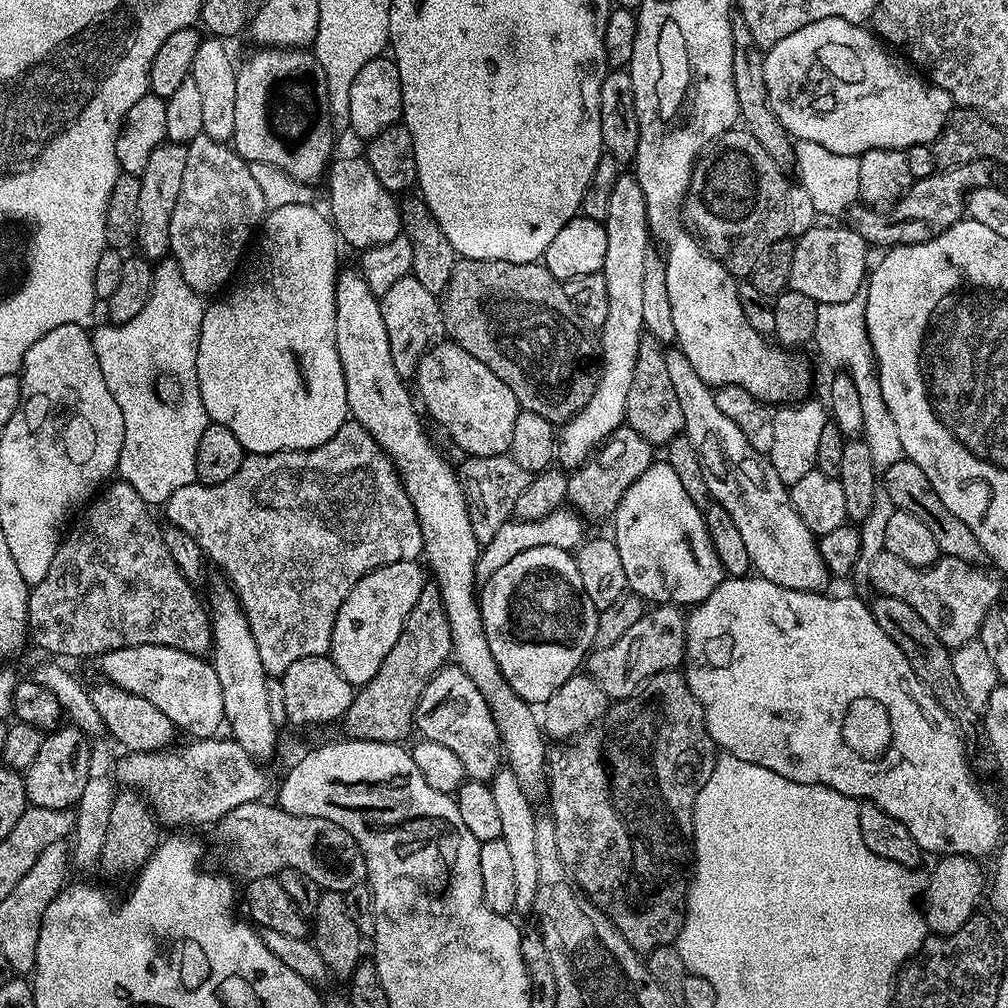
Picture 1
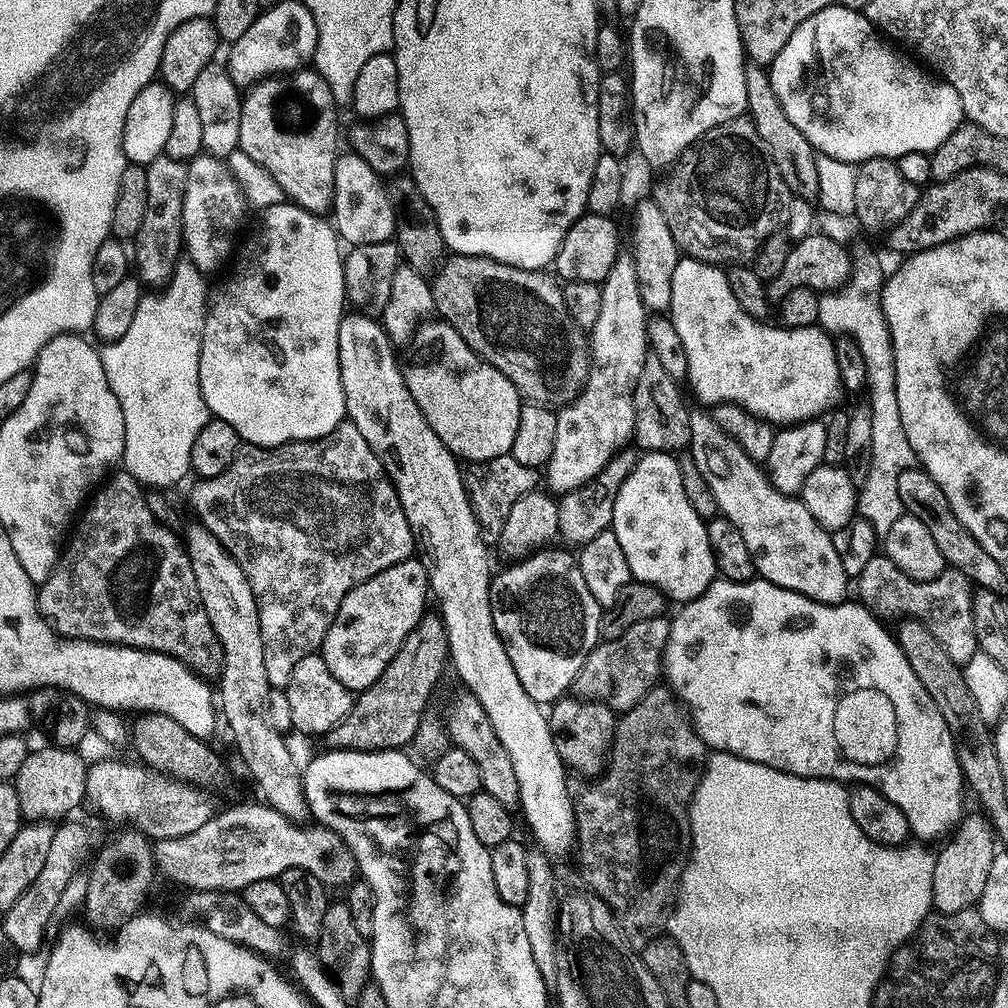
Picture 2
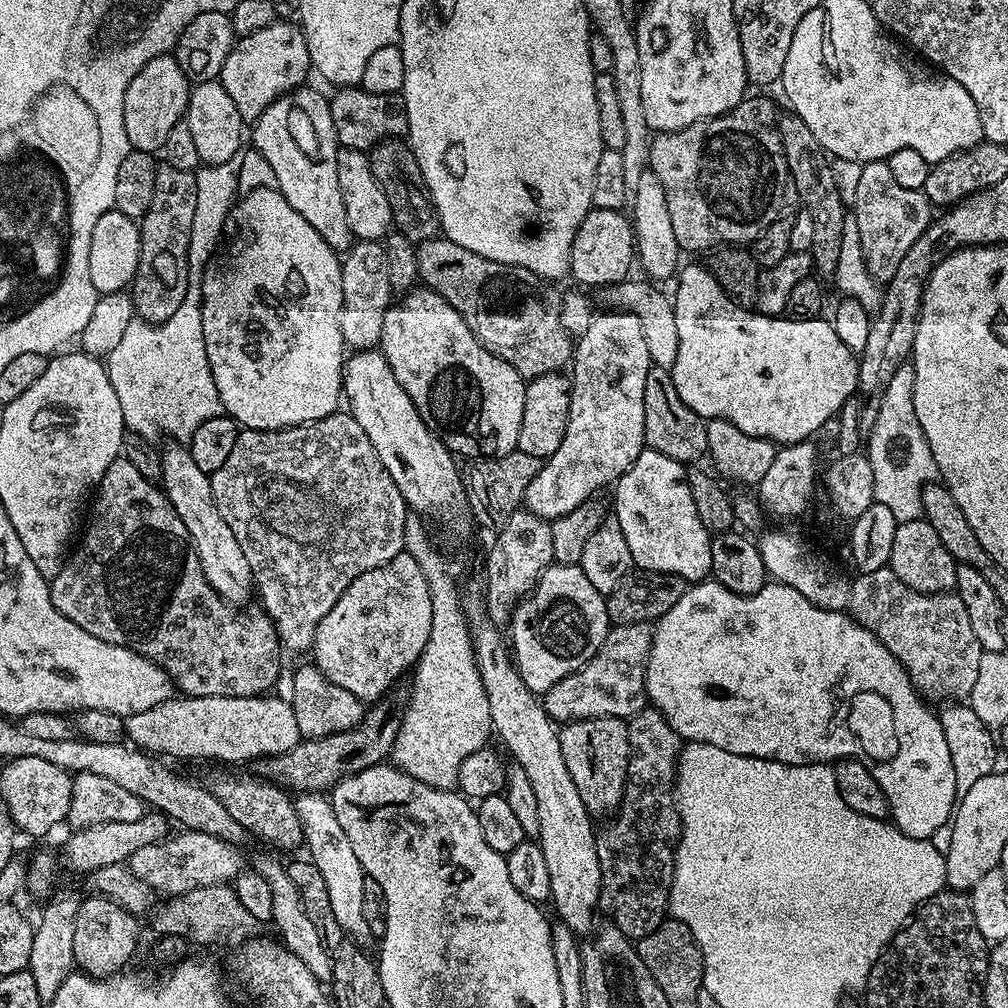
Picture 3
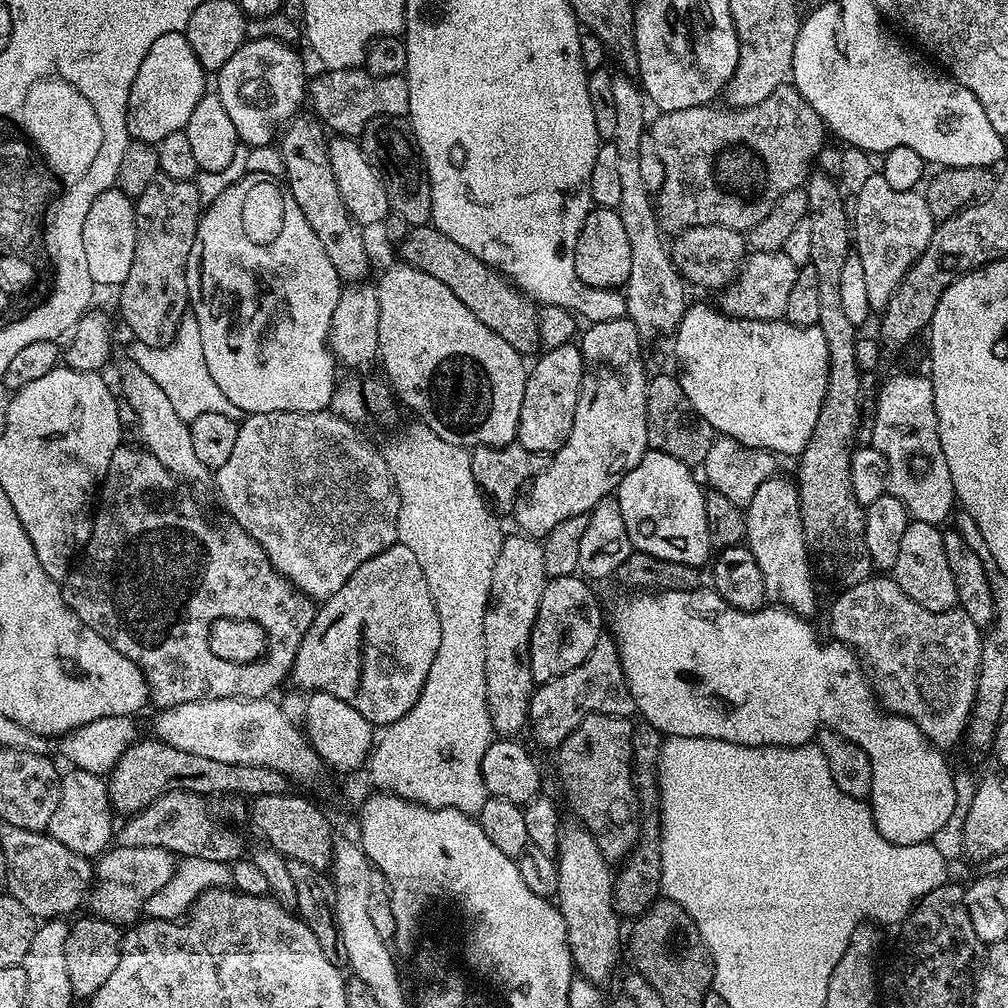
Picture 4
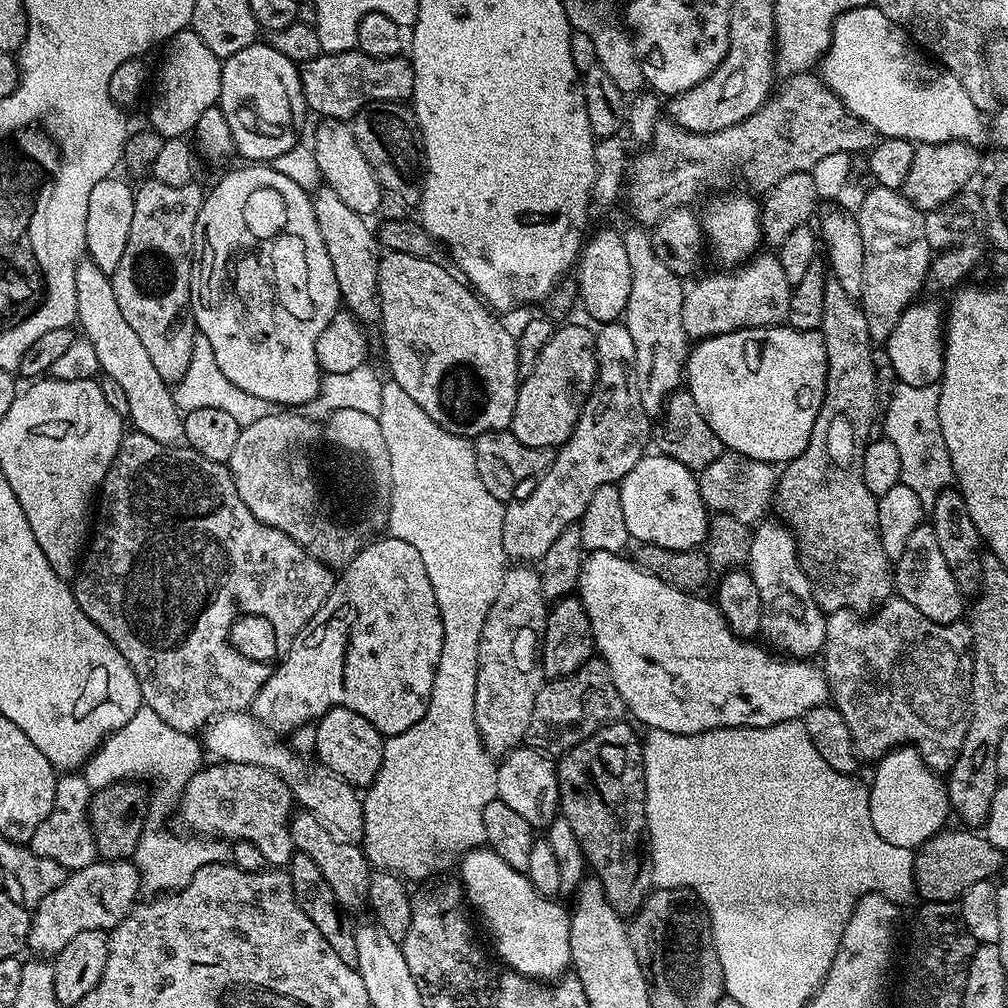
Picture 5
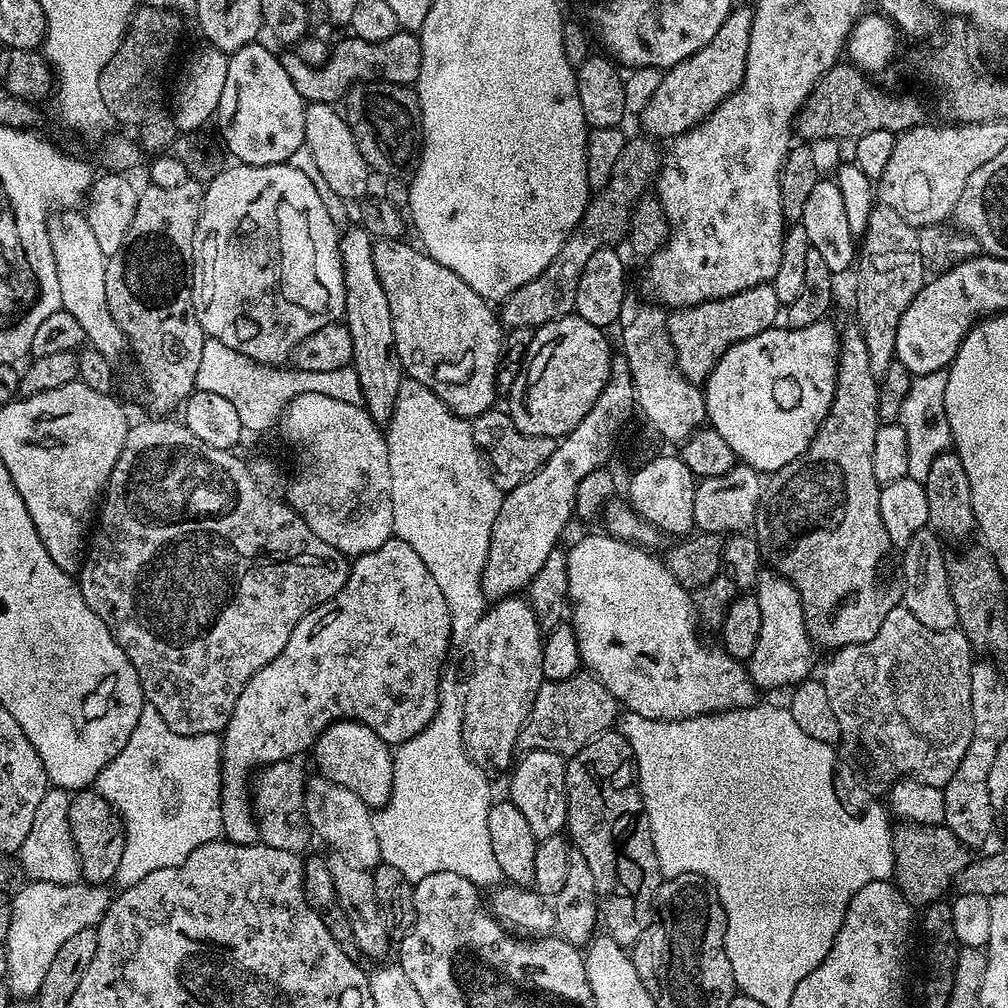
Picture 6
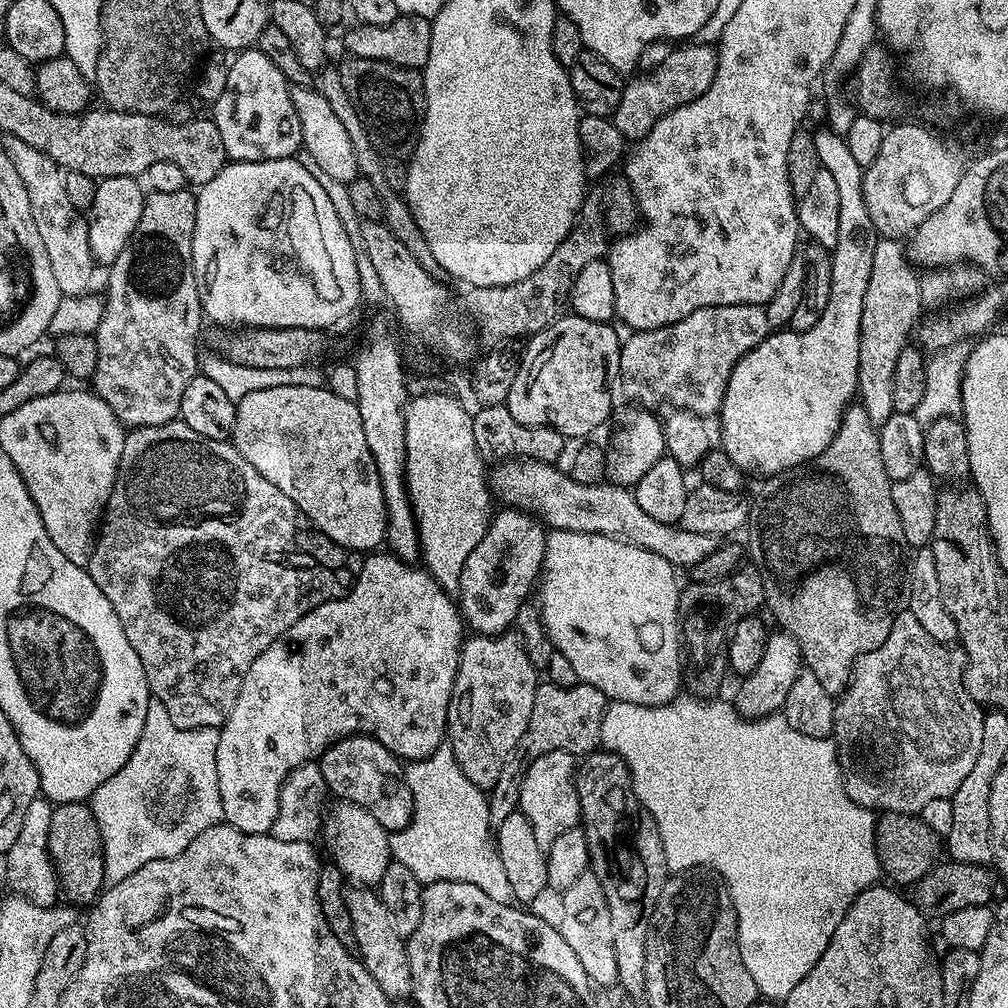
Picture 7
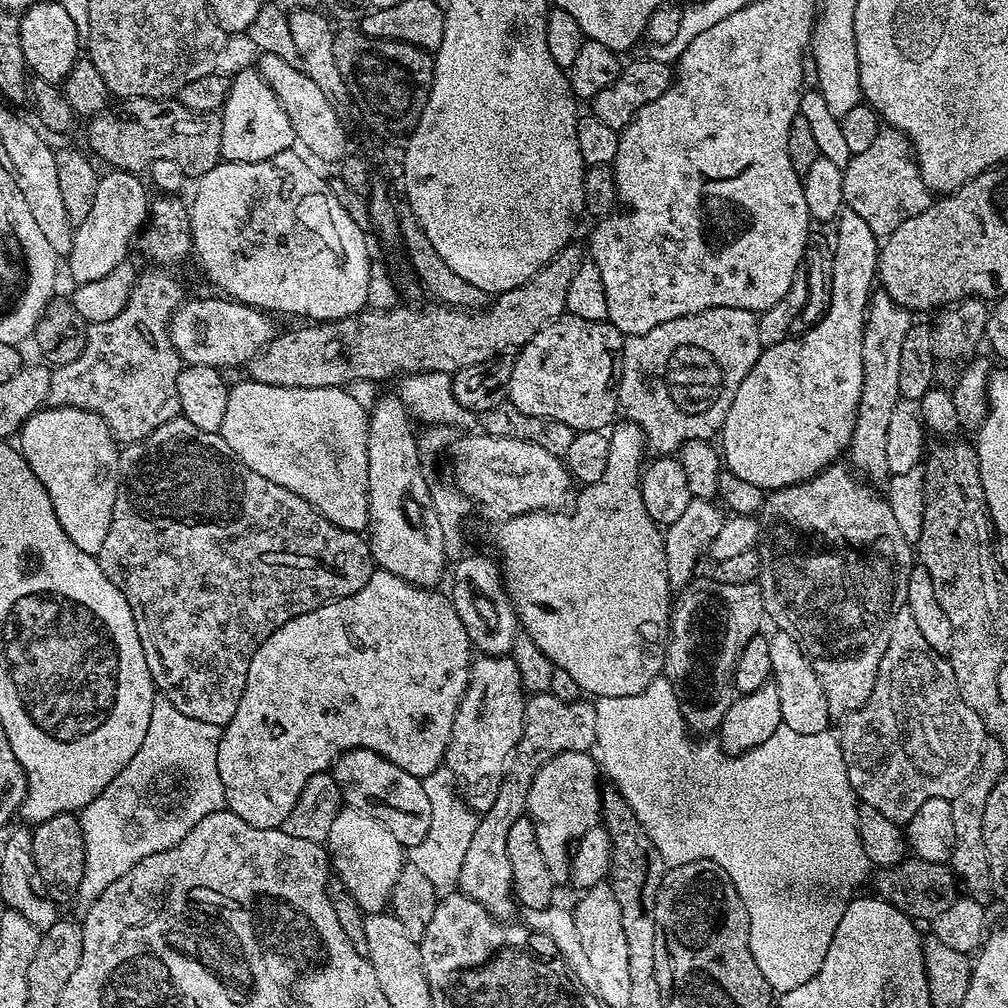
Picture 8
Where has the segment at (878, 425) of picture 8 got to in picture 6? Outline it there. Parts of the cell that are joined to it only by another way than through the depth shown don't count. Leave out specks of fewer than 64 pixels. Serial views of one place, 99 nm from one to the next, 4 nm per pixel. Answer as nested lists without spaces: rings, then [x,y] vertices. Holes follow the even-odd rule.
[[[883,206],[873,207],[868,228],[858,244],[858,267],[856,272],[856,316],[855,323],[860,325],[862,338],[866,340],[866,351],[870,354],[870,370],[877,378],[882,377],[887,367],[896,359],[895,338],[902,314],[914,301],[914,296],[926,281],[922,254],[918,250],[918,231],[907,224],[894,210]]]

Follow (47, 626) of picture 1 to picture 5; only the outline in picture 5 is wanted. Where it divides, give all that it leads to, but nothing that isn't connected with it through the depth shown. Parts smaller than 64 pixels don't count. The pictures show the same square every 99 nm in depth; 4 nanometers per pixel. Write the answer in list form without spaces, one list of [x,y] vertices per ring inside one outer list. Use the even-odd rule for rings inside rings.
[[[135,430],[129,431],[118,446],[118,454],[114,454],[114,462],[110,462],[110,470],[98,489],[98,511],[94,516],[90,543],[83,553],[76,578],[71,581],[74,598],[78,606],[82,606],[86,618],[90,618],[94,626],[104,631],[106,638],[114,642],[118,654],[126,658],[130,670],[134,670],[141,701],[147,708],[154,710],[154,714],[158,714],[158,718],[162,718],[166,726],[174,726],[174,730],[193,734],[207,728],[217,716],[225,716],[228,712],[243,712],[251,705],[258,690],[262,690],[270,674],[274,674],[277,662],[288,655],[294,638],[298,638],[310,618],[318,614],[333,583],[333,569],[311,556],[302,545],[294,542],[294,538],[282,534],[282,530],[266,526],[261,520],[254,518],[254,514],[250,514],[246,502],[242,502],[234,486],[232,471],[227,464],[210,462],[210,458],[202,458],[202,454],[192,448],[163,444]]]

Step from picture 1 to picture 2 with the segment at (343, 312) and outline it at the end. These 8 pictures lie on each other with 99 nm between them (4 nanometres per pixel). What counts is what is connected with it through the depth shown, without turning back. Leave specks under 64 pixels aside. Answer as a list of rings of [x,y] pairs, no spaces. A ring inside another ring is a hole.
[[[348,314],[338,326],[338,362],[342,374],[344,391],[344,411],[347,419],[358,426],[358,434],[366,438],[366,446],[382,462],[388,479],[396,487],[406,522],[411,526],[418,541],[418,552],[424,562],[428,575],[428,587],[434,600],[440,603],[438,615],[444,622],[448,635],[448,655],[451,667],[456,667],[460,680],[465,684],[467,695],[473,696],[486,710],[498,742],[506,746],[510,754],[510,763],[514,765],[514,775],[518,777],[519,811],[524,812],[524,820],[536,839],[535,847],[549,858],[564,856],[577,847],[576,810],[574,796],[568,793],[568,776],[562,758],[554,746],[545,709],[522,690],[522,682],[510,666],[510,658],[504,649],[498,630],[494,630],[494,618],[490,610],[490,586],[494,575],[492,560],[488,557],[488,548],[484,545],[485,533],[480,531],[480,523],[472,512],[468,501],[468,492],[464,488],[464,477],[457,457],[452,455],[442,438],[430,430],[430,422],[418,410],[418,402],[410,395],[404,381],[404,369],[401,361],[396,361],[397,349],[386,334],[383,323],[368,314]]]

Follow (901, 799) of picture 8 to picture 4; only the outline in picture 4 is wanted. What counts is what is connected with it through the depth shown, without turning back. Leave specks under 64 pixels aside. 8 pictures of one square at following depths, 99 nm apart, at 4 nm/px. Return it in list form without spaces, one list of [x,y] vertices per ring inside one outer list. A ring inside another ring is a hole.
[[[873,574],[867,580],[858,582],[854,586],[844,588],[841,596],[832,604],[832,632],[837,641],[848,645],[855,651],[856,657],[860,659],[860,663],[871,683],[872,690],[876,694],[879,707],[887,710],[889,713],[897,716],[905,716],[907,720],[912,720],[914,726],[918,726],[918,730],[922,730],[922,734],[931,744],[935,744],[941,750],[949,750],[955,746],[956,742],[961,740],[962,735],[968,726],[968,717],[972,714],[972,703],[976,701],[976,683],[978,682],[978,674],[980,673],[980,646],[982,643],[982,629],[972,619],[970,614],[966,614],[959,606],[946,610],[945,612],[935,612],[934,610],[926,610],[926,606],[918,606],[918,602],[914,602],[914,598],[907,596],[903,590],[888,574]]]

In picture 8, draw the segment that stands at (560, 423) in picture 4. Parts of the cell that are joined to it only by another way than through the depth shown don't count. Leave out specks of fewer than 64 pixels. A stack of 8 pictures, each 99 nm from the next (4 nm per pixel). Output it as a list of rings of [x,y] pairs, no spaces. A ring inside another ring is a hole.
[[[563,315],[515,353],[507,399],[522,414],[566,422],[577,432],[599,432],[618,416],[618,365],[625,337],[603,320]]]

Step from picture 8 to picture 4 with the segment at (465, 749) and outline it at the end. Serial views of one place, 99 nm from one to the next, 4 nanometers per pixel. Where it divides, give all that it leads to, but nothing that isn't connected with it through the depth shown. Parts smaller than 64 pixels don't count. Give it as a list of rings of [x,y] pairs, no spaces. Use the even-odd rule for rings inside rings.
[[[505,535],[502,550],[498,550],[498,562],[494,562],[494,578],[490,582],[488,613],[484,619],[486,702],[493,733],[504,738],[525,731],[528,722],[528,707],[534,691],[528,647],[544,586],[550,579],[542,563],[543,543],[535,536],[515,535]]]

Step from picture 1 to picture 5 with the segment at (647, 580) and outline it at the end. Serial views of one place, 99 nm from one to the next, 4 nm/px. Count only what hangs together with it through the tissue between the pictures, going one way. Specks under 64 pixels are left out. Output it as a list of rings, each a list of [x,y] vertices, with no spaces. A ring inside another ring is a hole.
[[[645,454],[619,481],[622,514],[626,517],[626,530],[636,544],[653,544],[666,550],[700,548],[708,538],[706,505],[702,502],[697,473],[682,462],[659,454]]]

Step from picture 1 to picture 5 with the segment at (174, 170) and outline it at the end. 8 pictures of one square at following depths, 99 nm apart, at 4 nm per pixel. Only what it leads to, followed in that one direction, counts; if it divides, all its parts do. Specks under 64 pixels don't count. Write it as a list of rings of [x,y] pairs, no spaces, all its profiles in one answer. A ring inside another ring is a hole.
[[[148,178],[141,188],[135,189],[134,219],[130,221],[130,238],[118,270],[110,273],[114,298],[122,306],[122,318],[138,334],[146,354],[154,361],[158,374],[175,382],[186,374],[194,338],[198,335],[192,316],[192,282],[194,253],[192,240],[198,222],[198,210],[206,192],[196,182],[186,186],[166,186],[166,182]]]

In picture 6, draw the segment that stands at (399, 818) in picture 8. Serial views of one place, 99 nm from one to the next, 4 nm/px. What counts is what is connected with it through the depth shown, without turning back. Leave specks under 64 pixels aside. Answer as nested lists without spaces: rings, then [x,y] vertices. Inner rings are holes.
[[[340,720],[329,726],[318,737],[310,756],[316,759],[315,771],[338,786],[346,786],[353,794],[358,794],[362,802],[375,810],[388,801],[394,786],[393,749],[370,726],[357,720]]]

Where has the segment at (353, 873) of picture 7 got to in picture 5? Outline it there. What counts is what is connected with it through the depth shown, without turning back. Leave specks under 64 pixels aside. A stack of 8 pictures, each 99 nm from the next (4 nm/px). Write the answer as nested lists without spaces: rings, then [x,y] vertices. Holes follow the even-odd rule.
[[[248,710],[217,716],[202,732],[202,744],[207,755],[209,752],[212,758],[220,762],[229,760],[239,764],[262,766],[278,774],[278,778],[282,778],[282,782],[286,782],[286,786],[291,790],[293,801],[303,811],[314,814],[318,823],[324,829],[330,830],[330,834],[334,834],[338,842],[359,845],[364,838],[364,806],[361,793],[315,759],[307,760],[306,757],[291,752],[280,740],[283,739],[277,733],[269,732]]]

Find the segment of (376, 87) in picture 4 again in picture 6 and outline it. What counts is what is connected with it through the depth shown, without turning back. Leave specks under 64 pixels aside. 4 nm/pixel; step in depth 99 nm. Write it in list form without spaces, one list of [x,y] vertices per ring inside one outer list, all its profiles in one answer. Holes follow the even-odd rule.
[[[401,30],[392,35],[389,40],[382,42],[366,42],[351,34],[345,36],[345,40],[334,44],[334,51],[321,68],[307,65],[294,50],[284,50],[279,53],[282,70],[286,70],[294,90],[298,90],[298,94],[305,102],[336,104],[343,101],[353,84],[377,78],[389,80],[391,84],[415,85],[422,66],[420,37],[415,31]]]

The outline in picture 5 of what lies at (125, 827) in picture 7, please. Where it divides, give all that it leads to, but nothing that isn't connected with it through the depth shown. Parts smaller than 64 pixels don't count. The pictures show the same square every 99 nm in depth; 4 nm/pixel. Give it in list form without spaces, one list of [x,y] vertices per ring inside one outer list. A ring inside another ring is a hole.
[[[141,706],[118,730],[114,730],[101,742],[96,753],[82,766],[84,781],[92,789],[105,788],[121,782],[147,782],[156,789],[150,792],[150,816],[160,820],[180,803],[180,795],[190,778],[202,767],[202,744],[193,733],[179,732],[174,726],[166,726],[154,710]],[[149,827],[136,847],[134,863],[140,872],[140,882],[145,893],[171,894],[191,882],[194,874],[207,864],[223,864],[229,859],[230,848],[219,838],[188,838],[167,836],[160,828]]]

